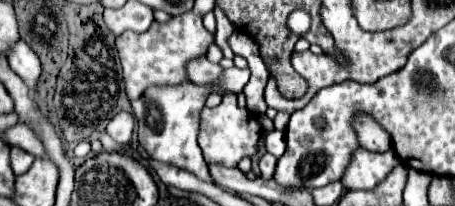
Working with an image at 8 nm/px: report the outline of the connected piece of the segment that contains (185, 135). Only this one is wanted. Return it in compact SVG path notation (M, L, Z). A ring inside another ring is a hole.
M230 67L222 71L220 79L216 79L214 85L196 85L192 81L184 81L180 85L154 85L154 87L148 87L140 99L130 101L134 117L138 121L138 141L148 151L148 157L192 171L202 181L212 181L208 173L208 165L196 143L198 129L200 129L200 111L204 109L206 97L214 89L242 93L248 79L250 79L250 69Z

